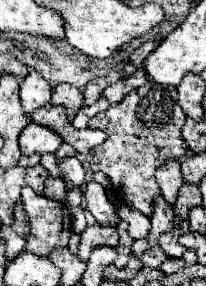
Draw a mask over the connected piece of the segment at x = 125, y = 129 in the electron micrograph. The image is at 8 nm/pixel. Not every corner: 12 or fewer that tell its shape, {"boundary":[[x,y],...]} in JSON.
{"boundary":[[149,81],[97,113],[91,171],[149,217],[157,167],[189,151],[171,87]]}

